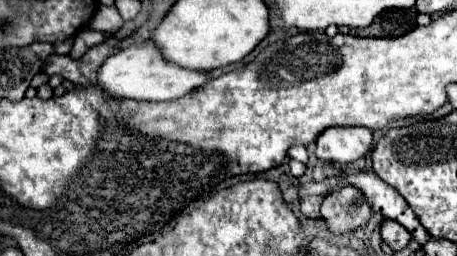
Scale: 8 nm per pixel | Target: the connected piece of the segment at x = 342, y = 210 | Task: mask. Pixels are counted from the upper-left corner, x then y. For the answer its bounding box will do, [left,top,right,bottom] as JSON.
[320,186,372,236]

